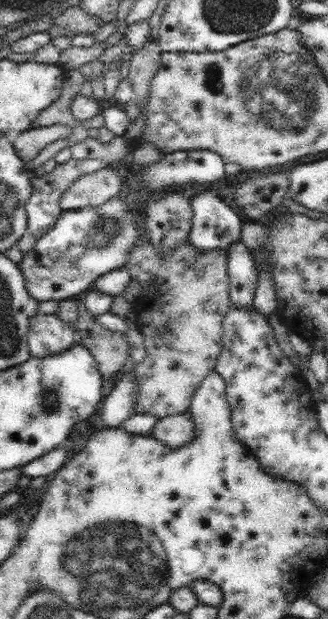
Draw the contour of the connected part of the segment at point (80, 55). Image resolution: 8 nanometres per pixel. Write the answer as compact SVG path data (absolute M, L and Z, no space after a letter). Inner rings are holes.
M113 24L102 26L97 31L97 39L95 46L91 48L81 48L71 45L69 48L60 51L60 59L57 64L64 68L67 72L78 69L82 64L91 62L93 59L98 59L105 52L105 41L108 36L116 32L119 28Z

